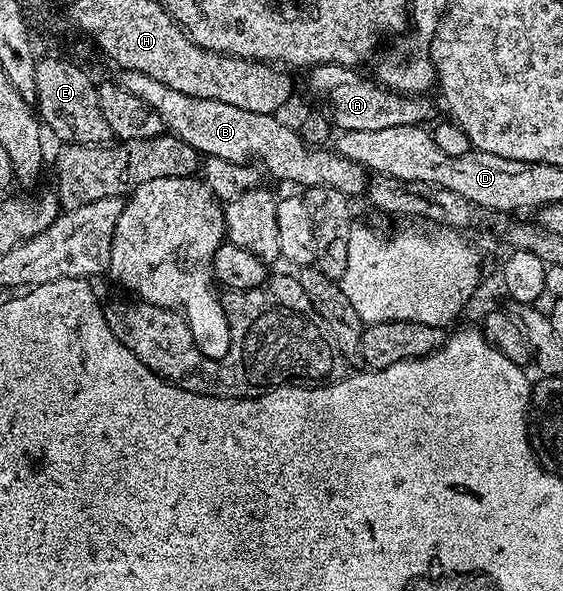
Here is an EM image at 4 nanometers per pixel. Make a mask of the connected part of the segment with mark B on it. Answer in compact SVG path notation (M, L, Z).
M134 70L124 71L119 81L127 88L127 92L139 96L139 100L159 112L159 116L165 121L166 131L195 148L198 155L228 162L260 164L263 170L265 165L266 172L279 181L294 182L300 188L326 186L350 196L366 193L371 181L370 171L355 160L347 160L347 156L337 153L336 149L321 150L325 148L310 144L296 129L292 130L287 123L280 122L277 114L247 112L219 100L187 96L183 92L175 92L175 88L167 88L167 84L159 84L159 80L151 80L151 76L143 72Z

